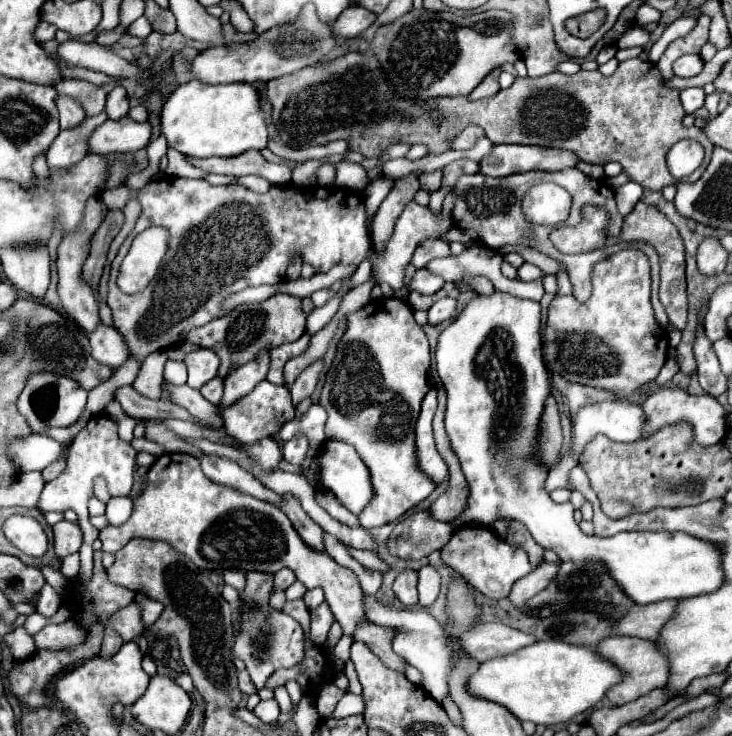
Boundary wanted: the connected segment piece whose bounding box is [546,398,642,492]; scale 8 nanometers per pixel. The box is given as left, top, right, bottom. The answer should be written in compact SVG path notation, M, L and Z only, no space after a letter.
M616 398L616 400L604 400L604 402L598 402L598 404L582 406L572 418L572 440L570 440L568 448L562 452L558 464L552 466L550 472L548 472L546 490L548 492L552 492L556 488L572 490L568 474L574 466L578 466L580 454L584 452L586 442L590 442L594 438L594 434L604 434L604 436L610 436L612 440L618 440L618 442L636 442L636 440L640 440L640 432L642 432L642 410L638 410L638 404L634 404L630 400Z

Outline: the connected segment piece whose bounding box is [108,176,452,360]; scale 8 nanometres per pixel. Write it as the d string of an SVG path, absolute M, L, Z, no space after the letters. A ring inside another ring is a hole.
M166 176L146 184L138 200L142 214L112 262L108 290L108 306L112 308L116 330L126 338L130 354L138 360L184 342L190 328L226 316L222 302L230 294L248 286L278 284L284 278L290 254L298 254L316 272L328 272L334 264L358 266L368 258L379 283L387 283L394 290L406 290L406 266L412 260L418 240L426 236L438 238L440 230L452 226L450 218L442 214L434 218L426 206L412 200L398 218L394 236L384 252L378 254L366 230L362 196L338 190L336 186L308 186L298 192L290 192L286 186L272 186L270 192L256 194L240 184L212 186L206 180ZM190 196L198 202L192 204ZM148 226L166 226L170 230L170 250L160 264L156 280L144 292L128 296L116 286L116 276L126 254L124 250Z

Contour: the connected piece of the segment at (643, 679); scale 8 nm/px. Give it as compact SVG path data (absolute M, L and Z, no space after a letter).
M608 636L604 638L602 642L596 644L596 654L600 654L602 658L606 658L608 662L612 662L622 674L622 682L618 682L616 686L612 686L608 692L606 692L606 698L614 704L614 706L620 706L620 704L628 704L640 696L646 696L650 690L654 688L662 688L668 680L668 662L666 662L666 656L662 654L660 658L660 650L654 642L648 642L648 640L640 640L640 638L622 638L622 636Z

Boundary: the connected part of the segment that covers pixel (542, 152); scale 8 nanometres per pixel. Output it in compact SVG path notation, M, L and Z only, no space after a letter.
M496 144L480 160L480 174L502 178L526 170L564 170L576 166L576 154L558 148Z

